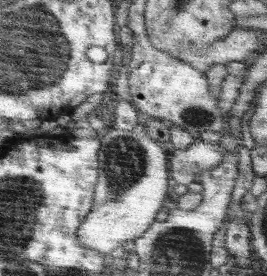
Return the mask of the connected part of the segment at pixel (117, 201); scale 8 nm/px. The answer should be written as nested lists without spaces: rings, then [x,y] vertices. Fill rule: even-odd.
[[[113,127],[112,130],[104,130],[100,134],[99,140],[102,142],[98,161],[100,175],[98,175],[97,187],[94,188],[93,207],[78,229],[77,236],[84,249],[98,251],[106,256],[106,253],[112,253],[114,249],[120,248],[120,245],[124,245],[126,241],[138,239],[146,229],[153,225],[156,213],[162,207],[162,201],[167,199],[168,167],[166,167],[166,153],[158,147],[158,142],[152,141],[148,135],[142,137],[132,130]]]

